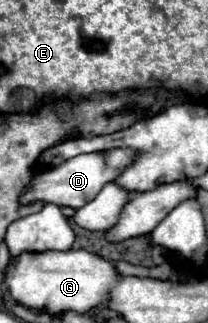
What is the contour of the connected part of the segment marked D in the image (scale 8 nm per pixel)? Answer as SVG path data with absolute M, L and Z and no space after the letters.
M113 149L113 151L105 151L105 153L77 155L77 157L69 159L67 163L61 163L59 167L35 173L31 183L23 189L19 203L29 205L35 201L43 201L43 203L55 203L59 207L79 209L81 205L89 203L101 191L103 185L111 183L133 161L133 155L135 153L131 149Z

